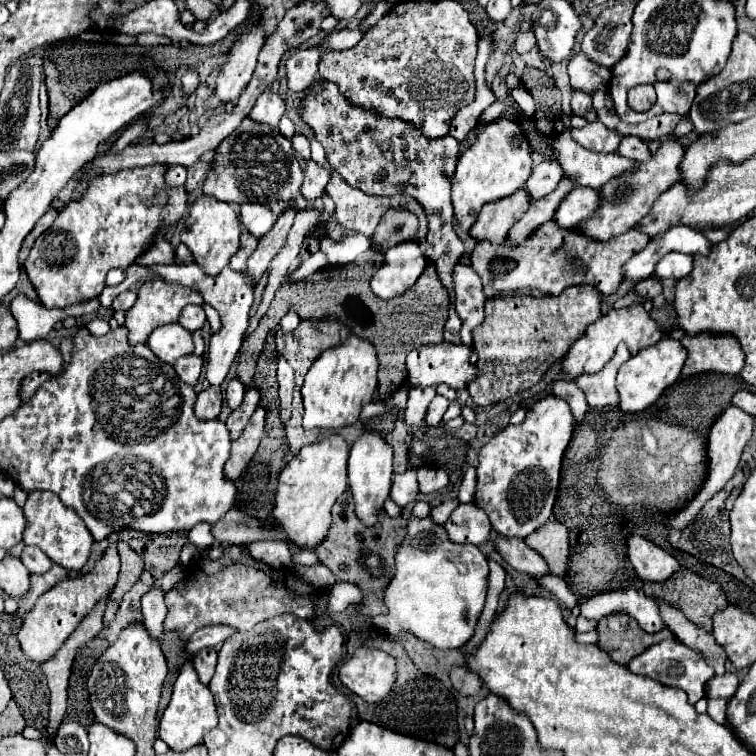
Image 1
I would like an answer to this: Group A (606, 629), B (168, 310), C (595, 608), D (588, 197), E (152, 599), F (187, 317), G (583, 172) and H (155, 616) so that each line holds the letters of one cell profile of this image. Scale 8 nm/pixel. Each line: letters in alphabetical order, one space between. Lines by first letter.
A
B
C
D
E H
F
G

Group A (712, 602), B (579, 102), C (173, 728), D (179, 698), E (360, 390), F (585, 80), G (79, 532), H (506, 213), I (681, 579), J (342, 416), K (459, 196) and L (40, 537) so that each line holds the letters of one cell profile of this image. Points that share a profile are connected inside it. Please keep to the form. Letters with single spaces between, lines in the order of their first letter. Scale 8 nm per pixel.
A I
B
C D
E J
F
G L
H
K

